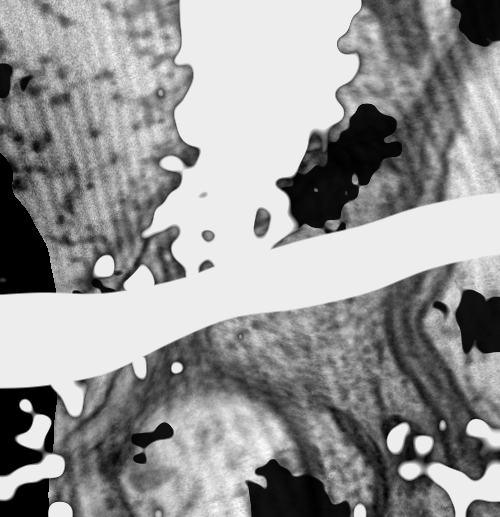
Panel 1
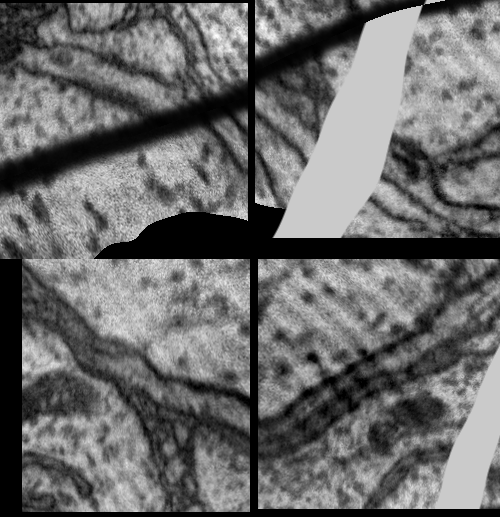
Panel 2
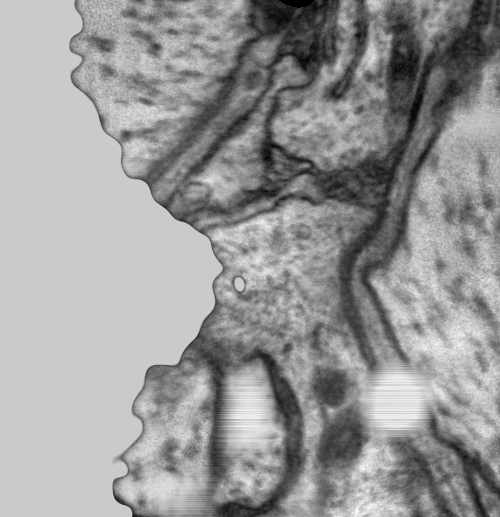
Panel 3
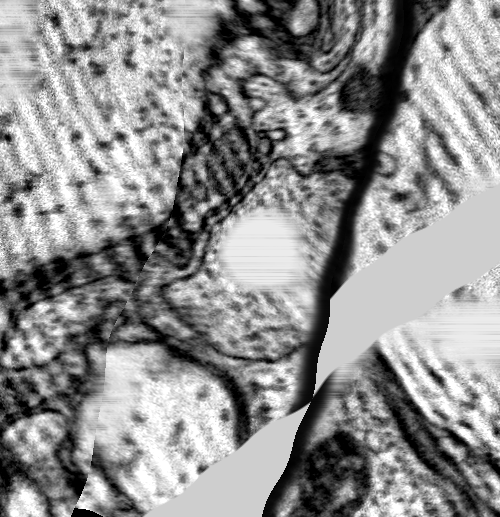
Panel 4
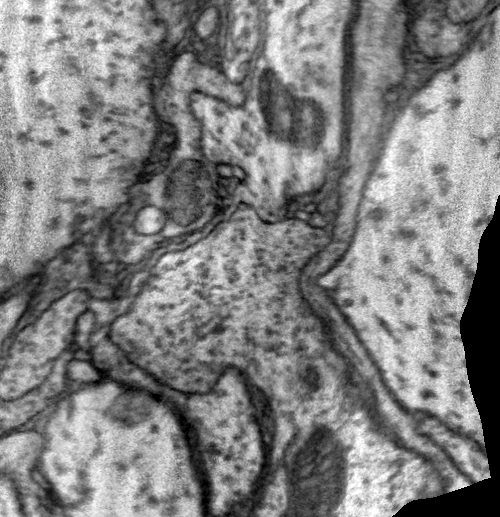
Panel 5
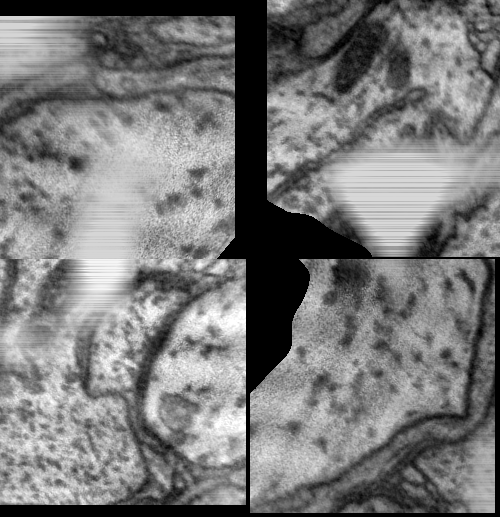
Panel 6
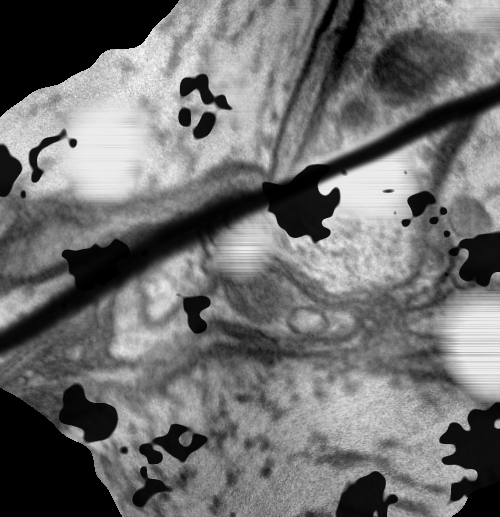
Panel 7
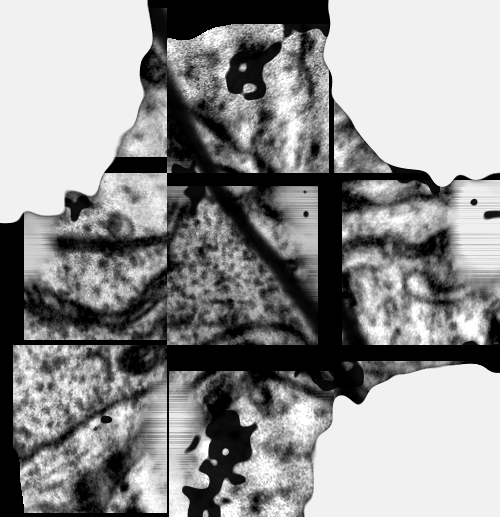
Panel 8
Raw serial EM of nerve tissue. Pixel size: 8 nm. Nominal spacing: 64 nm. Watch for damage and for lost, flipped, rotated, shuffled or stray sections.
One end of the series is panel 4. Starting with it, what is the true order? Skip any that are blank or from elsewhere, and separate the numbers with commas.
4, 5, 7, 6, 3, 2, 1, 8

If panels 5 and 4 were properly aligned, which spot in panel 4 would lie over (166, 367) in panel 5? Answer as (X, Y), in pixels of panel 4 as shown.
(228, 330)

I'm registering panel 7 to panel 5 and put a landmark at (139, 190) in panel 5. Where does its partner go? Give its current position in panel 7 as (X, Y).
(285, 344)

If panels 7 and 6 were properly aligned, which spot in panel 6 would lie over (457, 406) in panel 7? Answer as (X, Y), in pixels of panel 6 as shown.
(230, 113)

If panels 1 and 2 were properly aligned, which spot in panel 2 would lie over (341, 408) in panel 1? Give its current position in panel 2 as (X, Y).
(363, 502)

